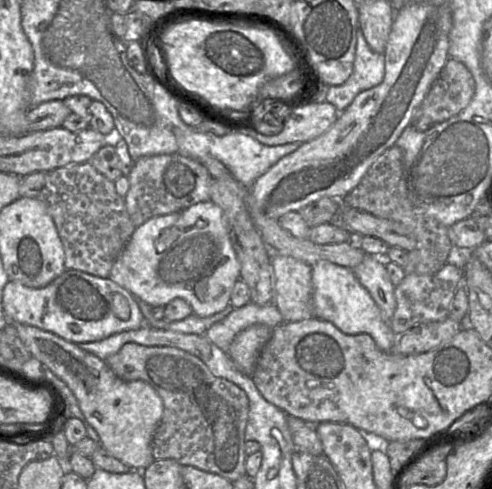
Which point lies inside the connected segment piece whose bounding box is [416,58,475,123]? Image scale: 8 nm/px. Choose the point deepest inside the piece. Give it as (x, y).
(454, 88)

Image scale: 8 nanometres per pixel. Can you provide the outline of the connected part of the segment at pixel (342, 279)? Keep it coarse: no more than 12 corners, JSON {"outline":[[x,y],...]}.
{"outline":[[312,266],[314,317],[390,351],[396,335],[353,270]]}

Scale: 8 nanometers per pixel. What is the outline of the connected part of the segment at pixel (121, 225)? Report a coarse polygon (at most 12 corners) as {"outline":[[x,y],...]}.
{"outline":[[89,162],[46,172],[36,197],[66,270],[108,278],[136,227]]}

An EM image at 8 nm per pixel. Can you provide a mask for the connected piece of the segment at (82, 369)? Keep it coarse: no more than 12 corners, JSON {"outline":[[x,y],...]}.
{"outline":[[10,321],[106,451],[154,461],[163,401],[51,332]]}

